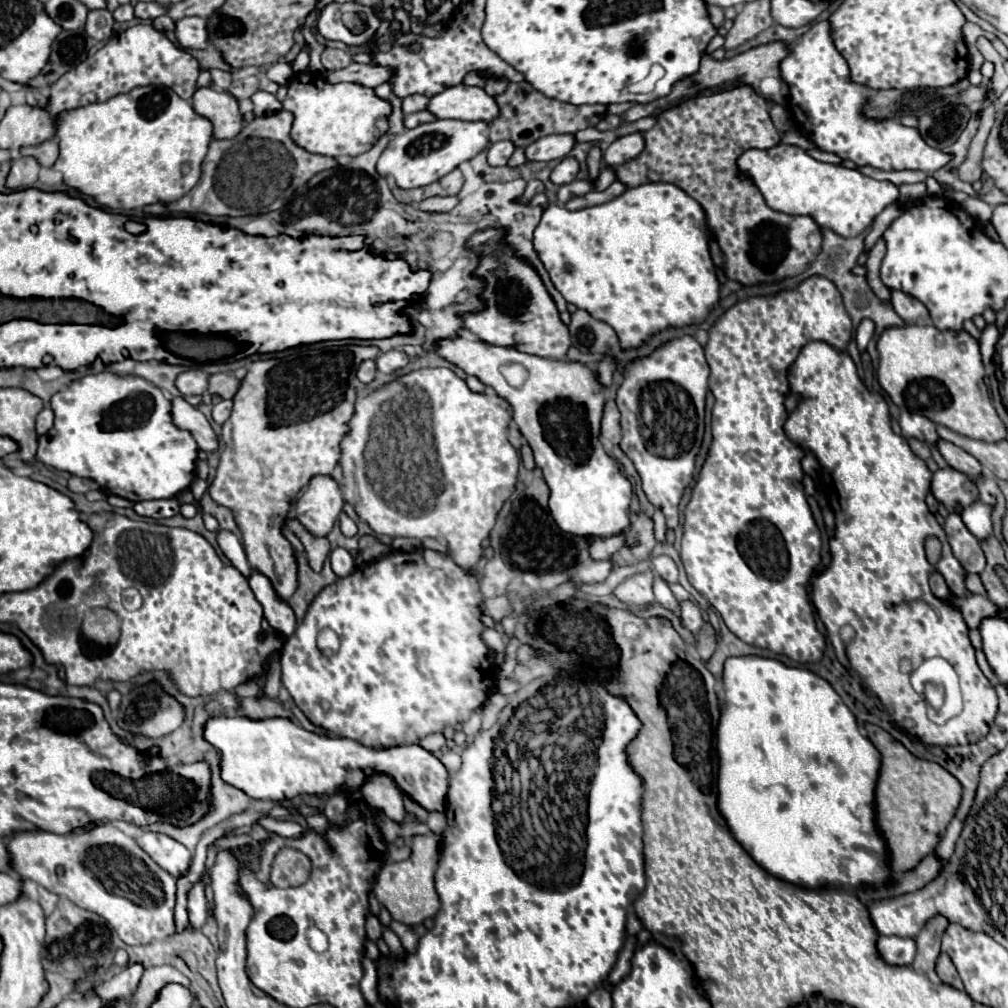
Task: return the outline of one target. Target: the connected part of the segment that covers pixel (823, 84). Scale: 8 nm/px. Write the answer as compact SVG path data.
M829 21L815 23L797 43L789 47L789 55L781 61L781 77L787 81L791 95L789 95L789 111L793 115L797 131L807 137L817 149L835 153L841 159L851 159L857 167L877 167L883 171L899 171L899 169L913 169L913 171L925 171L933 173L947 163L951 163L953 155L943 153L939 149L933 149L925 143L917 127L905 127L895 119L883 119L875 121L863 115L863 105L867 103L871 89L859 83L853 83L849 79L849 65L843 59L843 55L835 49L835 43L831 39L831 25Z

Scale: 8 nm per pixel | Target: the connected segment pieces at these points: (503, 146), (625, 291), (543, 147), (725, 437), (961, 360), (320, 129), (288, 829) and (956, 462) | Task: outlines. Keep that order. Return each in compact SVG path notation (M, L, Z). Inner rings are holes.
M501 141L501 143L493 143L487 151L489 151L489 153L487 153L489 165L497 167L497 165L507 165L507 161L509 161L511 153L515 151L515 147L513 147L513 143Z
M647 183L633 191L627 189L609 203L579 211L549 203L533 233L533 247L565 301L611 325L621 341L621 349L631 351L659 331L701 325L713 307L717 307L719 279L709 255L711 237L713 231L707 223L707 215L695 199L671 183Z
M549 135L545 139L537 139L525 149L527 161L543 161L549 163L553 159L563 159L573 149L575 139L573 135Z
M809 277L793 291L783 291L775 297L749 297L733 305L711 327L705 347L711 367L709 389L715 395L711 421L713 443L693 487L691 501L685 507L681 561L689 583L721 613L725 625L739 639L799 663L819 661L825 651L825 637L817 629L813 605L807 595L809 581L821 563L821 533L801 483L801 459L805 451L791 443L783 431L787 419L783 401L789 395L787 369L809 341L825 341L837 349L845 349L851 331L851 319L837 287L829 279Z
M935 325L891 327L879 337L877 351L881 357L879 383L899 409L917 411L933 423L941 423L969 439L981 439L987 443L1005 439L1007 427L999 419L987 385L983 383L985 371L979 341L965 329L939 331Z
M319 77L309 79L309 83L293 79L289 83L283 109L291 111L295 117L289 133L293 143L309 153L319 153L327 157L355 157L369 151L385 133L385 123L391 111L387 101L375 97L373 89L357 87L355 83L331 85Z
M263 817L258 824L269 832L275 832L285 838L298 838L302 835L302 827L292 820L276 820L270 817Z
M943 439L937 441L937 449L939 449L939 453L943 455L943 459L947 461L949 467L953 467L957 471L963 471L963 473L967 473L971 477L981 475L981 465L965 449L961 449L961 447L957 447L957 445L949 443L949 441L943 441Z

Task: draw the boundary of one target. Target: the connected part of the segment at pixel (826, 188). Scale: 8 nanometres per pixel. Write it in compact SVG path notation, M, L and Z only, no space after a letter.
M783 143L769 149L745 151L737 159L737 169L739 177L747 177L761 191L771 209L787 215L809 215L819 227L837 231L839 235L859 235L899 197L899 189L891 181L875 181L859 171L819 163L801 147Z

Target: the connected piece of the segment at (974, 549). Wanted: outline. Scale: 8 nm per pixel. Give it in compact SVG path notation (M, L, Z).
M949 513L943 525L947 539L953 547L955 557L961 561L967 573L981 573L985 569L985 555L981 549L981 543L969 535L967 527L961 523L961 517L957 513Z

